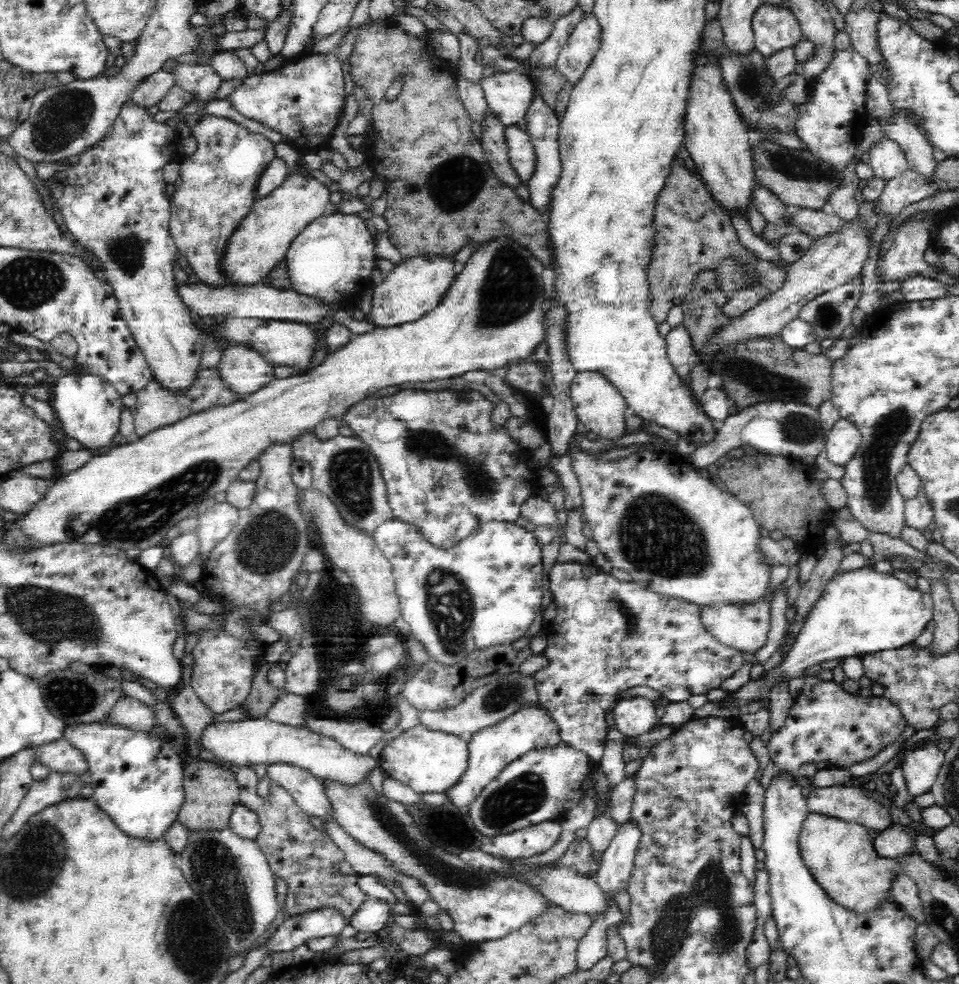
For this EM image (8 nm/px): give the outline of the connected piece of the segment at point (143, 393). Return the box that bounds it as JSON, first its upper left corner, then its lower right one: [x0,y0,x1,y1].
[130,369,244,438]

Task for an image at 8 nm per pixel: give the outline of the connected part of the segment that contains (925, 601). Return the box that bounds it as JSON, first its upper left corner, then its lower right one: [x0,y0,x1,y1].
[714,566,932,711]

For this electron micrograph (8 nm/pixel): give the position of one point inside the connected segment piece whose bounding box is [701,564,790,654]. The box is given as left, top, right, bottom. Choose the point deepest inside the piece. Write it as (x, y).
(744, 627)

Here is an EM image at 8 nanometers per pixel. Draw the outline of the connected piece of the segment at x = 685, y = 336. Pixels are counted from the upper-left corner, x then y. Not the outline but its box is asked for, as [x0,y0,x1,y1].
[664,322,694,383]

